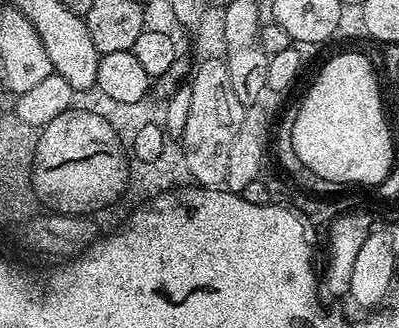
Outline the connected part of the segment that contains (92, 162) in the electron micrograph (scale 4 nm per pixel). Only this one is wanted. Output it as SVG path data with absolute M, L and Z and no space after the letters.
M69 112L61 120L53 120L45 136L39 137L38 150L33 156L32 191L54 213L97 214L100 208L115 203L127 192L129 166L126 145L116 132L109 132L97 116Z

